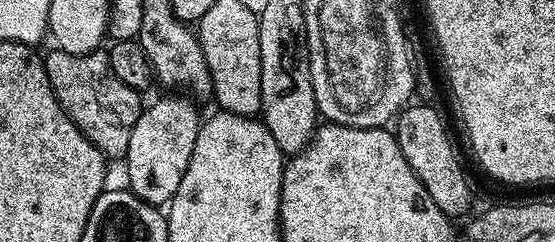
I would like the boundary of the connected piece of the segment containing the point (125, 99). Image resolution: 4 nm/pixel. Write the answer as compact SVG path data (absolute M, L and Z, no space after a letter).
M55 49L49 50L49 55L43 56L46 77L50 77L50 85L54 89L54 97L58 97L58 105L74 121L74 125L96 146L109 160L127 156L130 145L130 133L134 133L134 125L138 121L142 110L141 92L130 89L130 85L122 85L118 77L108 64L107 54L103 50L97 49L88 55L75 55Z

